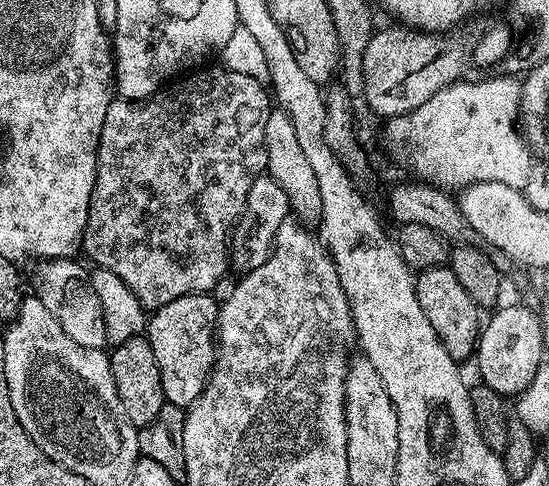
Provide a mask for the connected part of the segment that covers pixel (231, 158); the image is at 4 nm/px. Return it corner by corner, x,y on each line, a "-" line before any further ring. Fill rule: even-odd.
225,67
199,69
192,71
197,71
197,73
192,73
189,77
181,76
175,83
161,88
160,92
153,93
145,101
114,99
106,110
106,123
102,123
102,135
96,152
96,178
94,191
90,195
88,218
82,238
82,253
93,261
91,263
93,266
106,271
114,271
114,275
118,275
118,279
122,279
122,283
130,287
130,291
148,311
158,310
182,295
213,292
212,288
223,279
224,272
229,272
230,238
236,227
236,220
240,218
246,207
246,195
250,195
250,187
254,179
261,177
268,168
264,128
270,108
269,90
261,82
255,81
248,75
242,75
241,72

